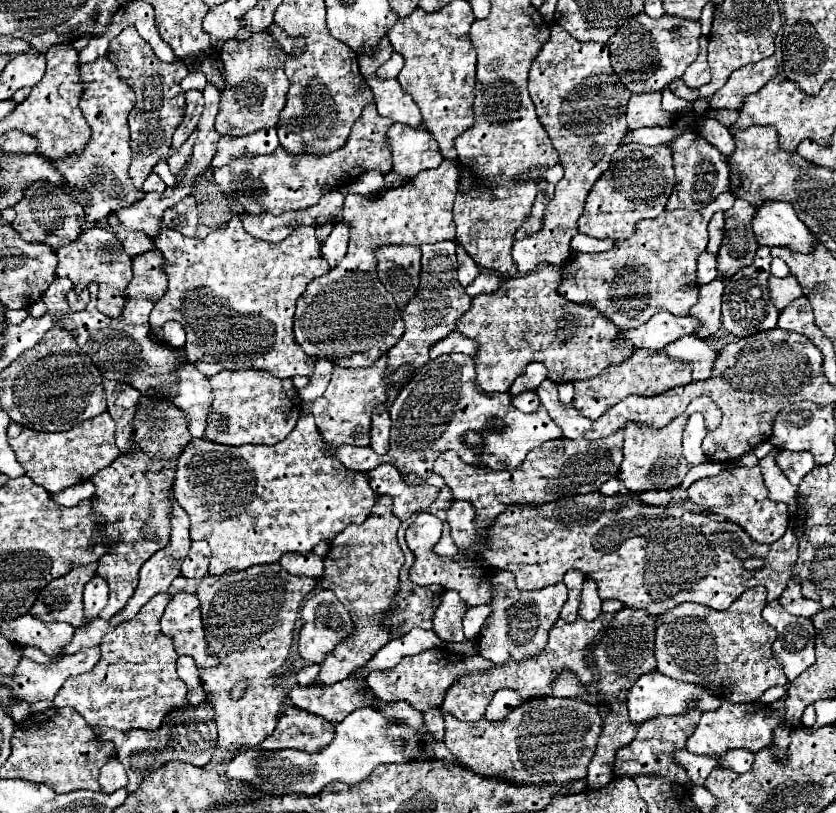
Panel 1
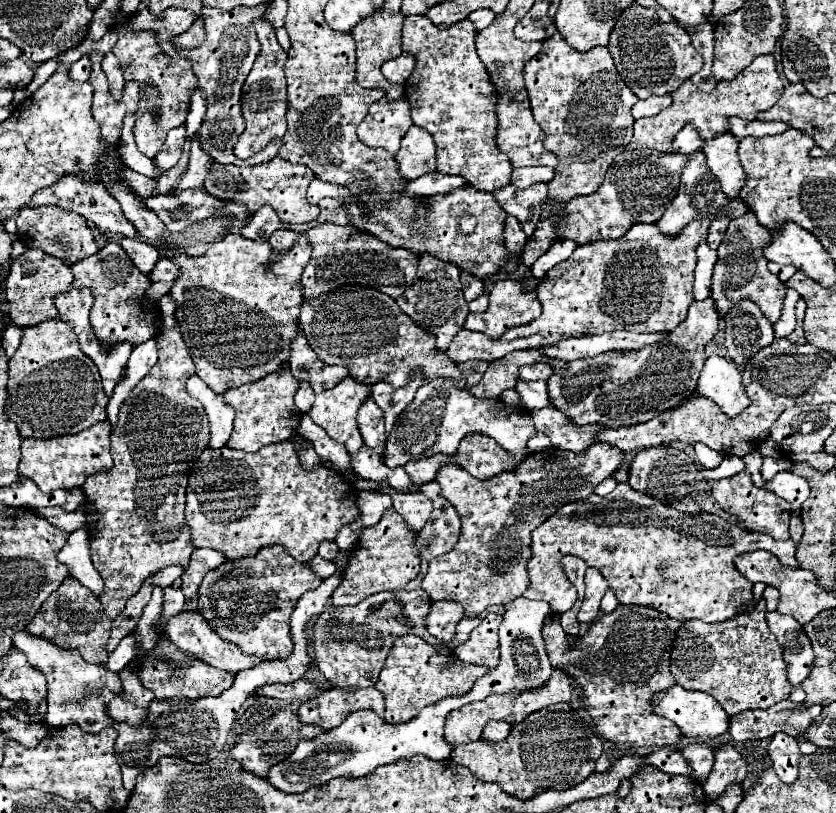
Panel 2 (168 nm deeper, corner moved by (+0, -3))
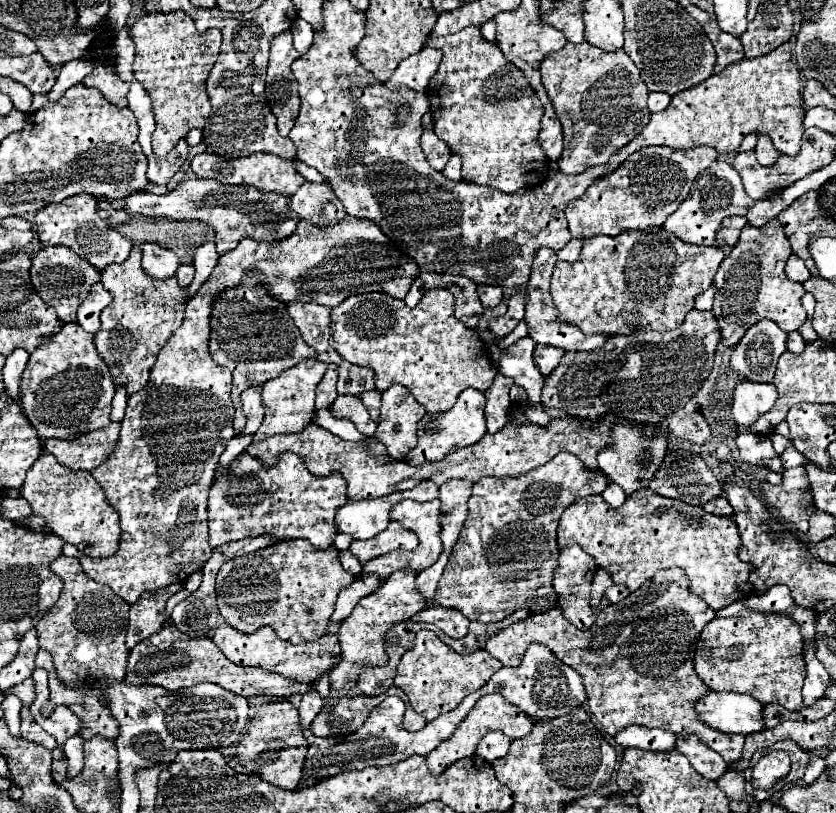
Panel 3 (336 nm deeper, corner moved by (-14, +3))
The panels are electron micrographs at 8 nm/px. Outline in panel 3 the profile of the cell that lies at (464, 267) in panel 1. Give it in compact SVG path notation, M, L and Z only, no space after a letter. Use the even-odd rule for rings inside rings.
M479 285L479 287L477 287L477 293L479 293L479 299L481 299L481 303L483 303L485 309L491 309L491 307L499 305L501 299L503 299L503 289L501 289L501 287Z

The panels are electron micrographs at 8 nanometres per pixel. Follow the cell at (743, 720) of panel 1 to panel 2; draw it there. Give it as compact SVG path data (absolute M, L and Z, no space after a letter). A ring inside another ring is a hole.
M689 743L681 747L685 759L689 761L689 765L695 771L695 777L703 783L713 767L713 757L715 757L715 747L711 747L709 743Z

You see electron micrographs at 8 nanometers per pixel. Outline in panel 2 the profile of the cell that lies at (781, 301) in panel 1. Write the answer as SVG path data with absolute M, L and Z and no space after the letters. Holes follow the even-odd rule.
M747 211L745 215L731 219L725 239L717 249L719 259L715 263L711 283L711 297L715 299L715 305L721 315L725 315L727 309L739 299L751 299L759 305L759 309L769 321L775 323L779 319L781 303L785 297L785 285L767 268L768 260L763 255L763 247L769 244L769 239L771 231L767 231L763 225L757 225L757 217L753 217L753 213Z

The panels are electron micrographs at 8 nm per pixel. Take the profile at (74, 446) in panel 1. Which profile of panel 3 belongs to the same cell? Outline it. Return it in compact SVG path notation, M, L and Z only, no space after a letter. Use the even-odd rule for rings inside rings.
M111 423L99 431L91 431L81 435L75 441L61 441L61 439L47 439L45 451L57 457L57 461L73 471L91 471L107 461L107 455L117 445L119 439L119 423Z

